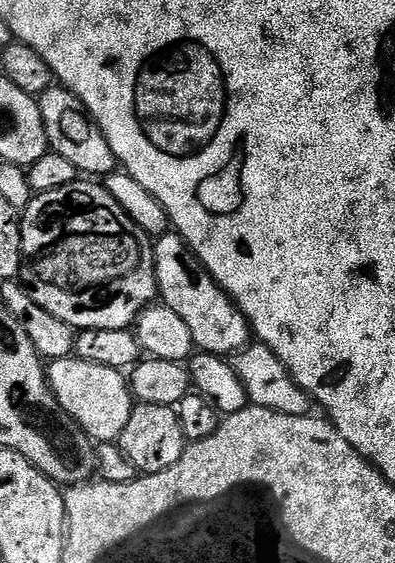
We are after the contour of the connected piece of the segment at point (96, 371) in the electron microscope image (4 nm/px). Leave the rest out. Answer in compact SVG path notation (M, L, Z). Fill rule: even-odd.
M77 358L56 360L49 365L50 388L66 413L90 435L95 442L114 442L128 426L136 407L127 377L119 369L96 366Z

